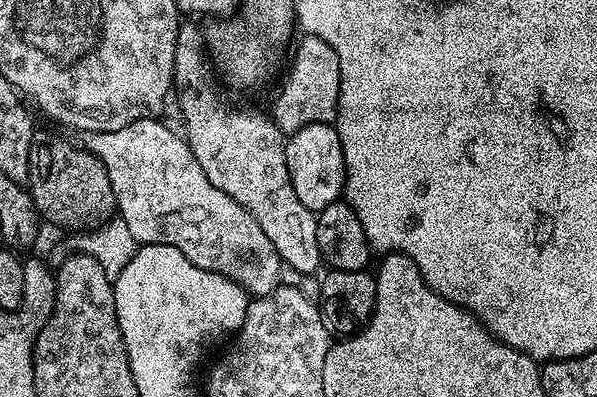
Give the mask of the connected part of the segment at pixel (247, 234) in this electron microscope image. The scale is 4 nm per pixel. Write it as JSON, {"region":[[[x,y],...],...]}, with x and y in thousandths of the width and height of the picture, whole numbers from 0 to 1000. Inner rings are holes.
{"region":[[[238,300],[236,305],[223,305],[203,325],[154,330],[141,338],[136,350],[136,368],[149,385],[156,385],[169,406],[169,416],[176,416],[176,426],[183,436],[183,466],[189,466],[198,549],[206,552],[208,562],[214,567],[216,584],[223,587],[223,597],[235,620],[243,615],[288,617],[290,625],[302,627],[303,637],[308,637],[312,652],[322,657],[323,668],[384,698],[394,713],[404,715],[409,733],[419,746],[441,751],[446,743],[454,743],[469,720],[474,680],[474,660],[462,632],[462,622],[444,584],[437,579],[437,567],[432,567],[420,537],[400,516],[397,506],[390,506],[390,496],[384,496],[384,486],[377,486],[369,471],[357,466],[357,456],[350,456],[350,446],[343,446],[343,426],[337,426],[330,395],[323,395],[323,375],[315,365],[312,348],[298,327],[295,330],[285,330],[266,300]]]}

